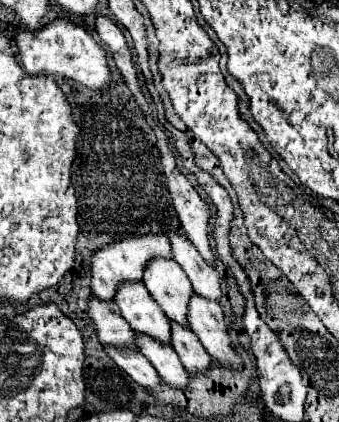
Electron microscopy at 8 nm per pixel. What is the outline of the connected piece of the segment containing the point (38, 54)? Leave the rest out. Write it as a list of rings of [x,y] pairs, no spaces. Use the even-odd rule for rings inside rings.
[[[53,19],[37,31],[29,31],[29,29],[19,27],[17,45],[19,45],[23,67],[31,75],[57,73],[57,75],[75,79],[87,87],[93,87],[93,89],[107,89],[109,87],[107,81],[111,81],[111,73],[107,67],[105,51],[99,47],[99,43],[83,27],[79,27],[67,19]]]

